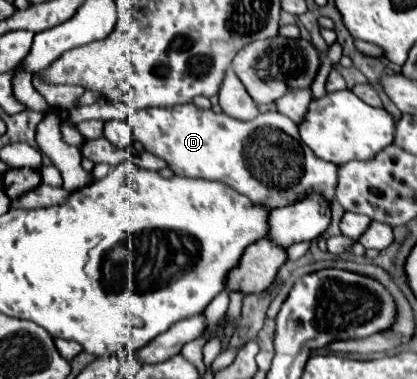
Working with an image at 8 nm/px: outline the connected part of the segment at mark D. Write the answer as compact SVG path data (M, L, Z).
M194 103L174 105L174 107L148 107L134 109L128 115L128 125L136 141L144 143L144 149L162 157L174 175L180 177L200 177L200 179L218 179L242 195L248 195L254 203L268 207L284 207L308 193L322 193L332 199L336 189L336 173L338 167L334 163L326 163L318 159L300 139L298 127L290 117L282 113L268 111L260 113L256 119L238 121L228 117L226 113L214 113L212 109L200 109Z

